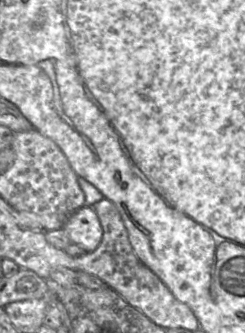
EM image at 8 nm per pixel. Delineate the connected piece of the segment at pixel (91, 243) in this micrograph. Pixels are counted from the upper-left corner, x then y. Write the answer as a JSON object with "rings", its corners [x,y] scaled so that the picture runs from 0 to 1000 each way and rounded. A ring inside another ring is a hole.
{"rings":[[[339,619],[290,643],[253,688],[298,733],[327,739],[355,760],[384,754],[420,712],[400,646],[367,619]]]}

